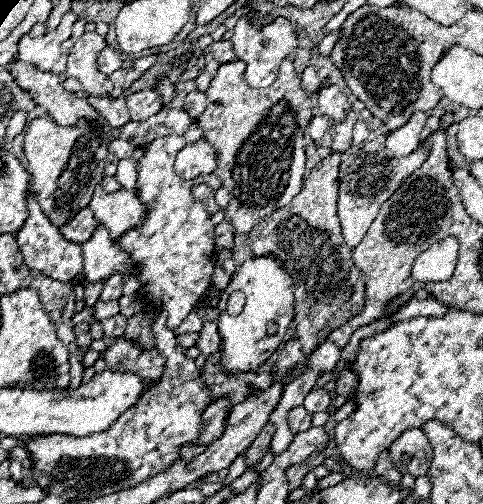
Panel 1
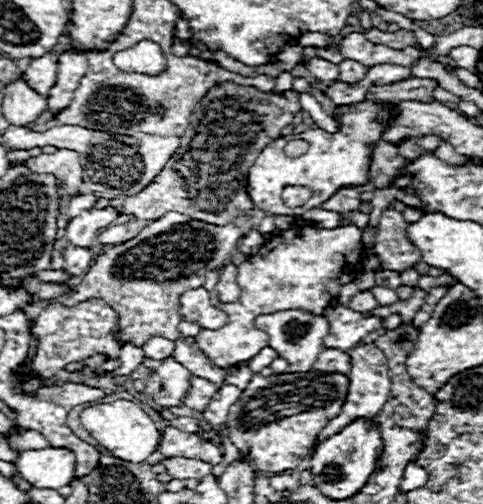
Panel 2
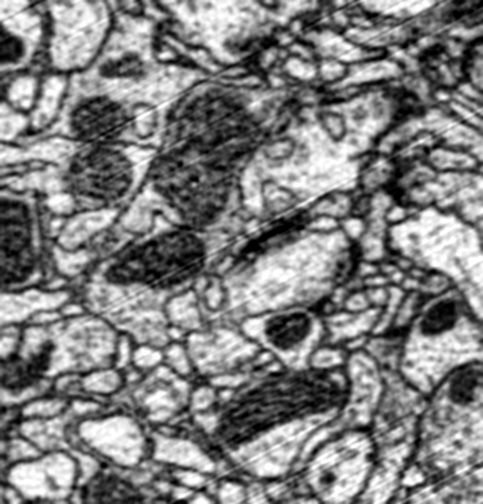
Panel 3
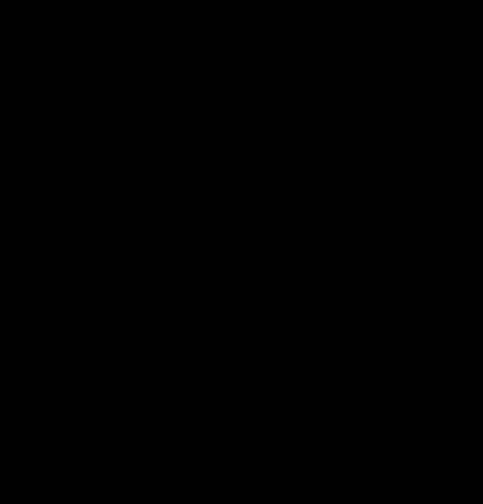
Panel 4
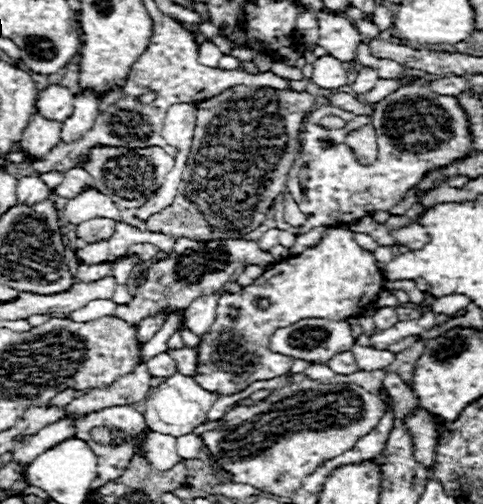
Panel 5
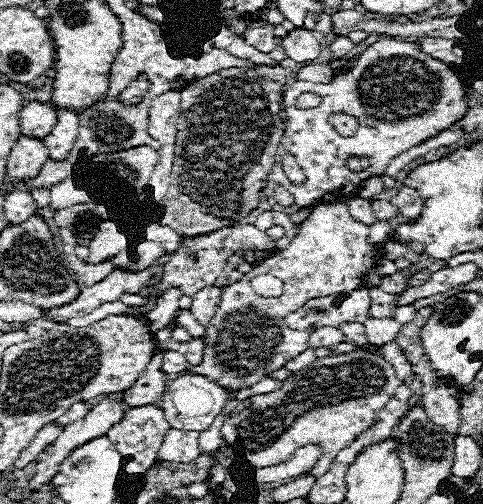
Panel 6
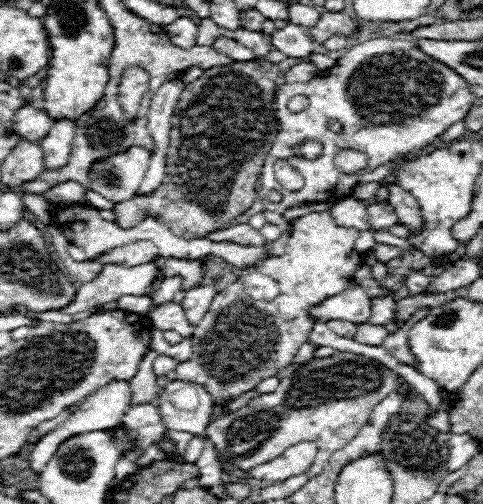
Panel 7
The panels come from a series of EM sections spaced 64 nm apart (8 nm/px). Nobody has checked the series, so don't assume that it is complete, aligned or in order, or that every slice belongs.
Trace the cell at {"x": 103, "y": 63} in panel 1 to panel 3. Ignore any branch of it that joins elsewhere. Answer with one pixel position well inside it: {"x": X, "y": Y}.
{"x": 183, "y": 453}

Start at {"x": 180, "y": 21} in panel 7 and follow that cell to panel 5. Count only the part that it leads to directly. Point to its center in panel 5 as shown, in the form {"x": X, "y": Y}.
{"x": 210, "y": 55}

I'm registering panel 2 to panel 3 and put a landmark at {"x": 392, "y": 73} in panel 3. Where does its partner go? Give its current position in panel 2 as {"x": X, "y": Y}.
{"x": 410, "y": 74}

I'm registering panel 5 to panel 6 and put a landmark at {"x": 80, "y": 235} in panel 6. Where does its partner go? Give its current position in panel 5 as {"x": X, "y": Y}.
{"x": 85, "y": 230}

